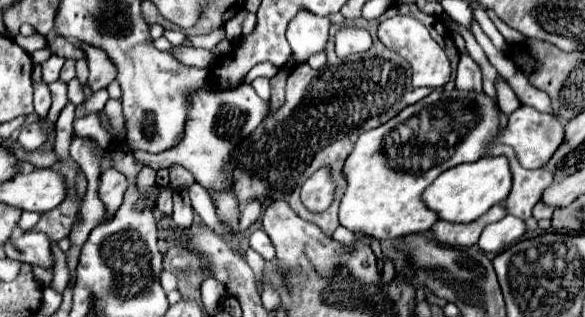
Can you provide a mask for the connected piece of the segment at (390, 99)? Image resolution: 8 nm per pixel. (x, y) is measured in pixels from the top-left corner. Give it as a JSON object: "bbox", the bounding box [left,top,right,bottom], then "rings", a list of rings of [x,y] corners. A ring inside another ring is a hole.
{"bbox":[225,19,417,233],"rings":[[[357,19],[355,25],[363,25],[373,35],[373,47],[367,51],[367,57],[361,57],[361,53],[349,55],[345,59],[337,57],[333,49],[333,37],[329,37],[325,47],[327,69],[315,71],[307,63],[295,65],[287,77],[285,103],[231,153],[225,169],[231,171],[231,191],[235,191],[239,207],[251,199],[265,203],[283,199],[297,215],[319,225],[327,233],[327,211],[311,213],[299,201],[299,189],[305,179],[319,167],[329,165],[337,187],[333,203],[339,203],[345,191],[343,163],[353,151],[359,135],[387,123],[401,109],[415,103],[417,89],[411,87],[411,71],[399,69],[399,55],[383,47],[377,37],[379,23],[363,23],[363,19]]]}

